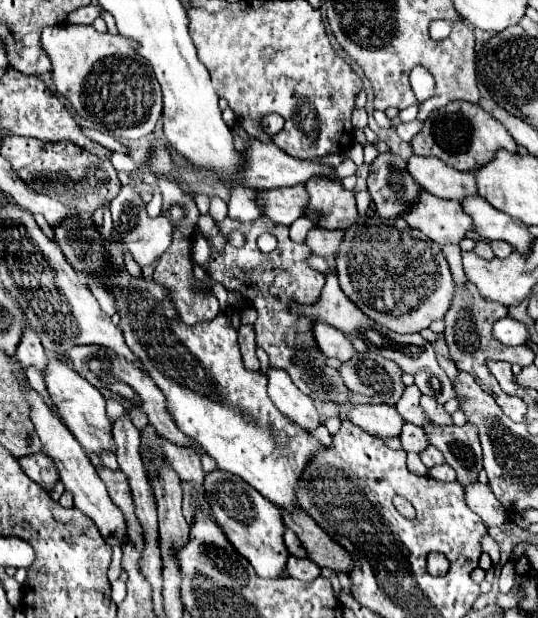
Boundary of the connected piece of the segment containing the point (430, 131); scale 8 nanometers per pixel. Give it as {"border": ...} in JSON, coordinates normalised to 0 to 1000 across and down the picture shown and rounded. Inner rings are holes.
{"border":[[[842,163],[794,189],[786,209],[764,228],[764,238],[771,251],[812,254],[849,277],[883,277],[890,267],[913,261],[924,241],[957,244],[961,231],[954,228],[946,212],[890,170],[868,163]]]}

